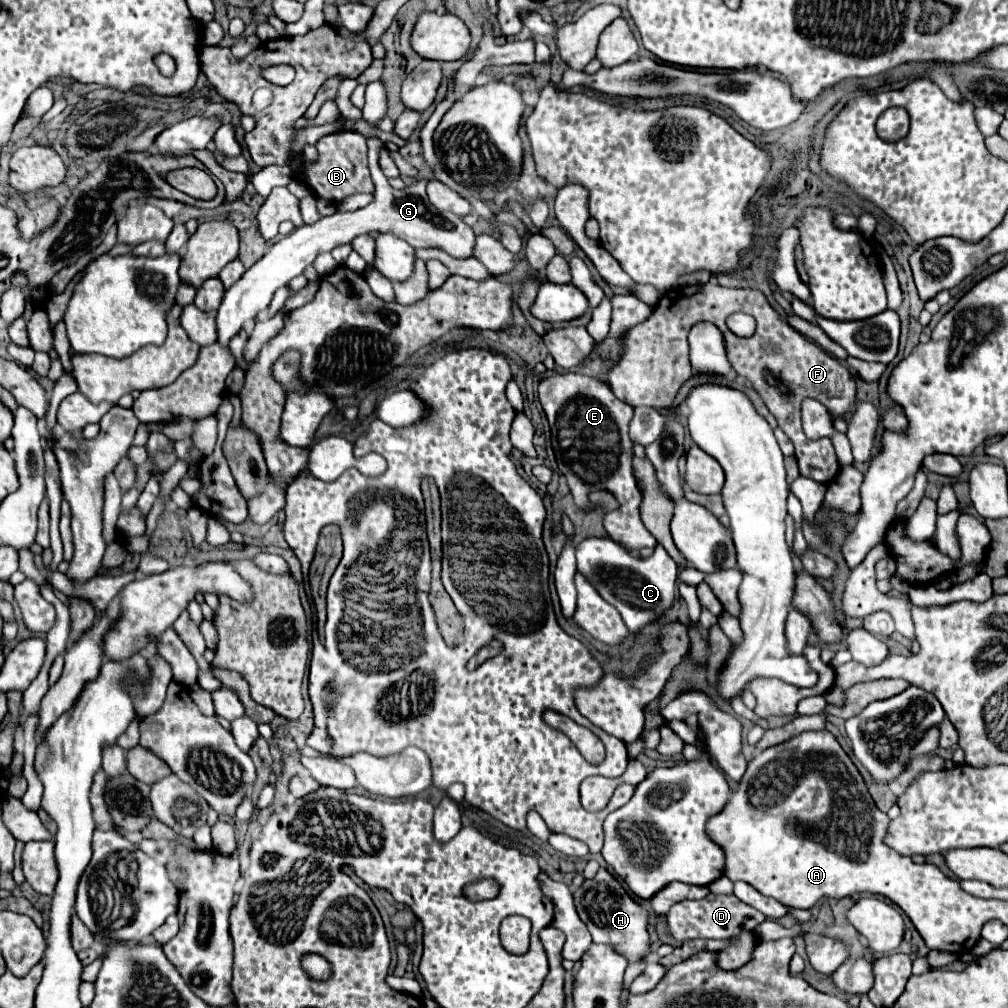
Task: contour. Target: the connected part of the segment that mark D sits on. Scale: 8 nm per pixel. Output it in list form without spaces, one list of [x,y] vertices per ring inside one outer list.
[[[708,893],[708,897],[700,901],[680,901],[672,905],[672,909],[666,915],[668,919],[668,931],[670,935],[684,943],[690,939],[726,939],[734,937],[742,931],[754,931],[760,923],[764,923],[768,917],[754,907],[742,903],[736,895],[714,895]]]

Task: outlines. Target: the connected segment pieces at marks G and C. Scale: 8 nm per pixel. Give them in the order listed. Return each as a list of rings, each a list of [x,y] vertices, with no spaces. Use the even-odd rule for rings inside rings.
[[[376,137],[368,139],[368,161],[370,161],[370,171],[372,171],[372,181],[376,183],[374,199],[366,207],[352,211],[352,213],[334,213],[330,217],[324,217],[312,225],[304,225],[294,229],[288,237],[280,239],[276,245],[270,247],[270,251],[254,263],[238,283],[234,283],[230,289],[226,289],[222,305],[218,309],[218,343],[228,345],[232,335],[236,335],[246,321],[252,321],[268,309],[272,295],[276,289],[288,285],[294,277],[298,277],[306,265],[310,265],[316,255],[332,251],[338,245],[350,243],[356,235],[362,233],[372,233],[372,231],[392,231],[406,243],[410,243],[414,249],[428,249],[436,247],[446,251],[448,255],[456,259],[468,259],[474,255],[474,231],[454,213],[450,211],[438,211],[426,197],[426,183],[430,181],[420,179],[414,185],[398,191],[390,187],[388,179],[384,177],[380,165],[378,165],[378,153],[380,153],[382,141]]]
[[[590,537],[578,543],[576,563],[578,571],[588,577],[602,599],[620,611],[630,633],[636,633],[640,627],[662,617],[674,603],[674,581],[678,577],[678,567],[662,545],[656,545],[650,557],[638,559],[612,539]]]

